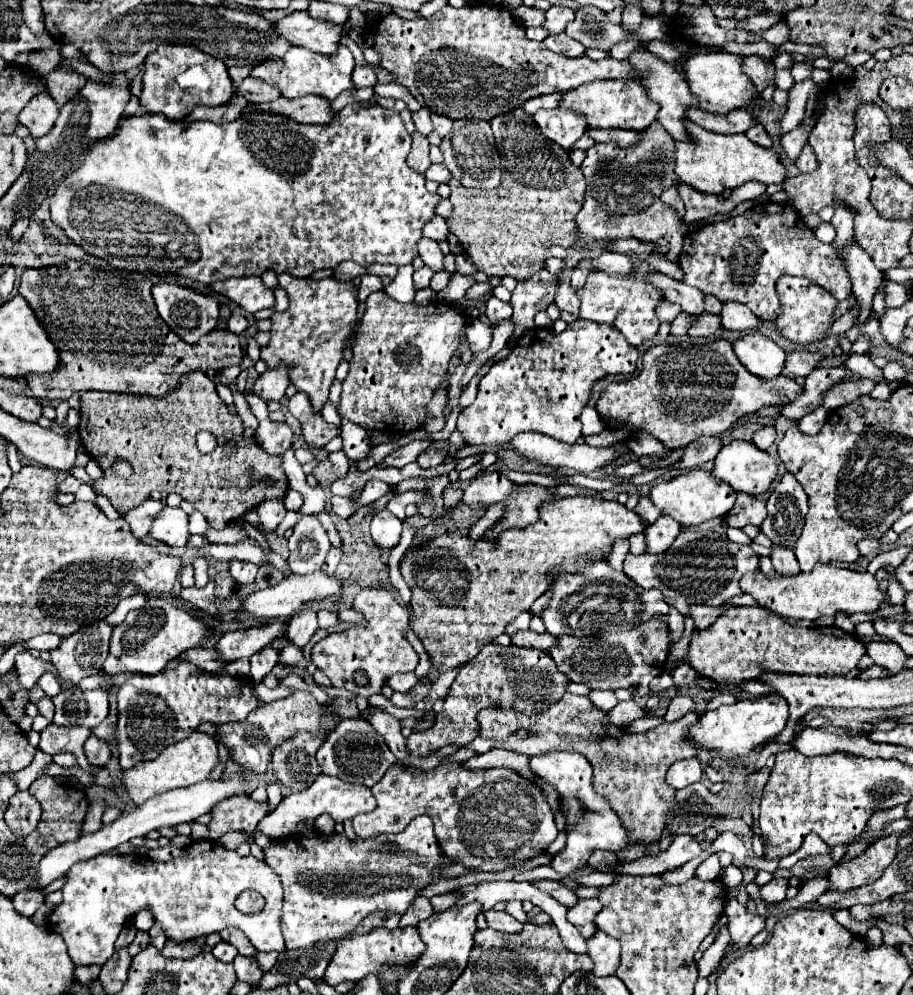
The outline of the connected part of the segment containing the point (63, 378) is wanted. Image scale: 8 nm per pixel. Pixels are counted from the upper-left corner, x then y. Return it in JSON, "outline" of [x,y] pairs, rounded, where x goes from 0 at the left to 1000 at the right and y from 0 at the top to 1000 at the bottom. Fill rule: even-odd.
{"outline":[[[50,268],[50,270],[28,270],[22,280],[20,294],[33,305],[44,325],[53,333],[53,339],[64,347],[68,367],[61,375],[50,377],[31,377],[28,385],[35,391],[39,401],[77,401],[83,393],[120,393],[120,395],[147,395],[162,399],[182,399],[184,393],[197,387],[197,379],[210,373],[241,373],[265,363],[265,347],[256,335],[232,333],[219,347],[202,347],[197,339],[188,337],[188,331],[180,327],[177,319],[171,315],[169,301],[164,294],[164,282],[142,282],[134,280],[127,274],[90,268],[77,272],[70,268]]]}

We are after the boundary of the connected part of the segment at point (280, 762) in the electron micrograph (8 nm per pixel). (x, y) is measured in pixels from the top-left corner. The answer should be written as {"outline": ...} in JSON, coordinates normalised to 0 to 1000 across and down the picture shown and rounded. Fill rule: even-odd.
{"outline":[[[326,737],[322,745],[313,745],[302,753],[298,761],[298,775],[302,783],[313,789],[318,795],[333,795],[346,781],[353,777],[346,767],[346,755],[350,751],[350,743],[340,737]]]}

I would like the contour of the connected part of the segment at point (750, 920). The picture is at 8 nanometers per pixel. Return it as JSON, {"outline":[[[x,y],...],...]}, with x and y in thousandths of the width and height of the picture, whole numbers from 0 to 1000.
{"outline":[[[797,902],[795,906],[795,912],[793,912],[793,918],[797,920],[800,928],[797,928],[797,936],[800,936],[800,946],[797,946],[797,952],[795,956],[808,956],[808,954],[815,954],[819,952],[819,946],[832,938],[832,934],[837,934],[837,928],[832,928],[832,922],[826,918],[826,920],[819,920],[815,910],[806,906],[806,902]]]}

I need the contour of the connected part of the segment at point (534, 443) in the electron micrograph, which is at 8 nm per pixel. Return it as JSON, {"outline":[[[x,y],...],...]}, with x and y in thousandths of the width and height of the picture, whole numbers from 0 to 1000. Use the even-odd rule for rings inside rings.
{"outline":[[[574,433],[567,435],[563,441],[563,453],[576,457],[578,461],[587,461],[596,467],[607,469],[622,469],[631,475],[646,477],[648,473],[657,473],[664,467],[670,467],[677,461],[677,453],[668,449],[646,449],[646,447],[622,447],[613,445],[600,437]]]}

